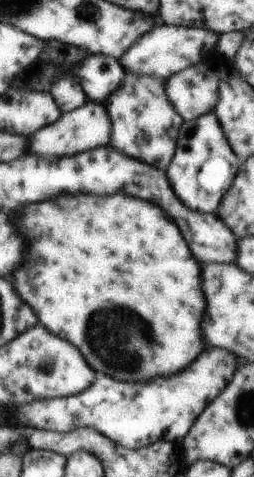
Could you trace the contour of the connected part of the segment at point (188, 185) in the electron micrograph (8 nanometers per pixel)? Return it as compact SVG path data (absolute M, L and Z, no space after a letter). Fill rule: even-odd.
M206 114L185 122L179 131L177 152L167 168L167 178L177 198L195 212L217 212L223 194L231 188L231 180L237 174L237 156L229 148L227 138L221 132L219 120L215 114Z

